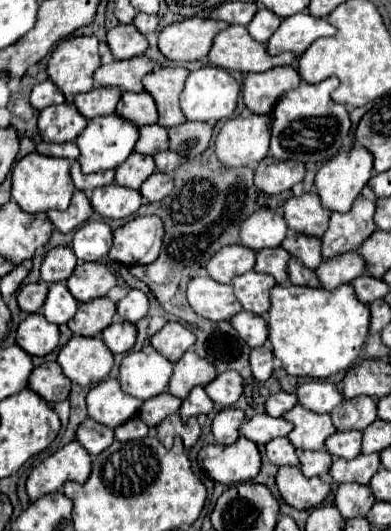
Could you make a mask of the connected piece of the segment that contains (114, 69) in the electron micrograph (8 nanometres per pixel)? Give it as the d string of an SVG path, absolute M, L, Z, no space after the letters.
M145 55L133 57L129 61L113 61L109 65L101 65L95 71L95 83L119 87L121 91L141 93L141 91L145 91L141 79L147 73L151 73L155 67L157 67L157 63Z

